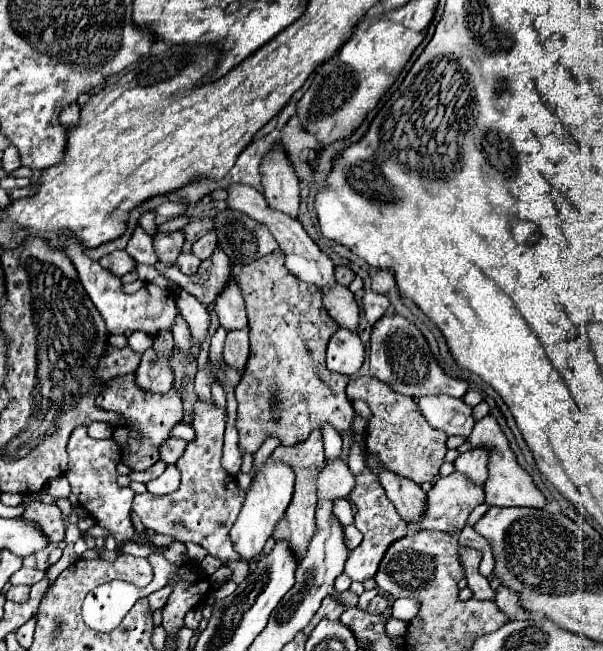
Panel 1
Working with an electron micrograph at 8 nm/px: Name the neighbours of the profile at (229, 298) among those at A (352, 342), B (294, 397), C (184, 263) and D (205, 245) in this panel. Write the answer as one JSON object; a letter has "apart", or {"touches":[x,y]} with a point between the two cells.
{"A":"apart","B":{"touches":[243,299]},"C":"apart","D":"apart"}

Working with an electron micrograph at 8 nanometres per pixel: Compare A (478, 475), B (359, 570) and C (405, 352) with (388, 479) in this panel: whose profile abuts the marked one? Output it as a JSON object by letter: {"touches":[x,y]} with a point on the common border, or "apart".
{"A":"apart","B":{"touches":[386,494]},"C":"apart"}

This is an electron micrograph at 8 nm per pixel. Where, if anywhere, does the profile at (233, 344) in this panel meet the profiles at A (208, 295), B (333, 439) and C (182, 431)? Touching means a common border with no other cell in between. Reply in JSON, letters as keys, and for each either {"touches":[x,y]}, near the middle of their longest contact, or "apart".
{"A":"apart","B":"apart","C":"apart"}

